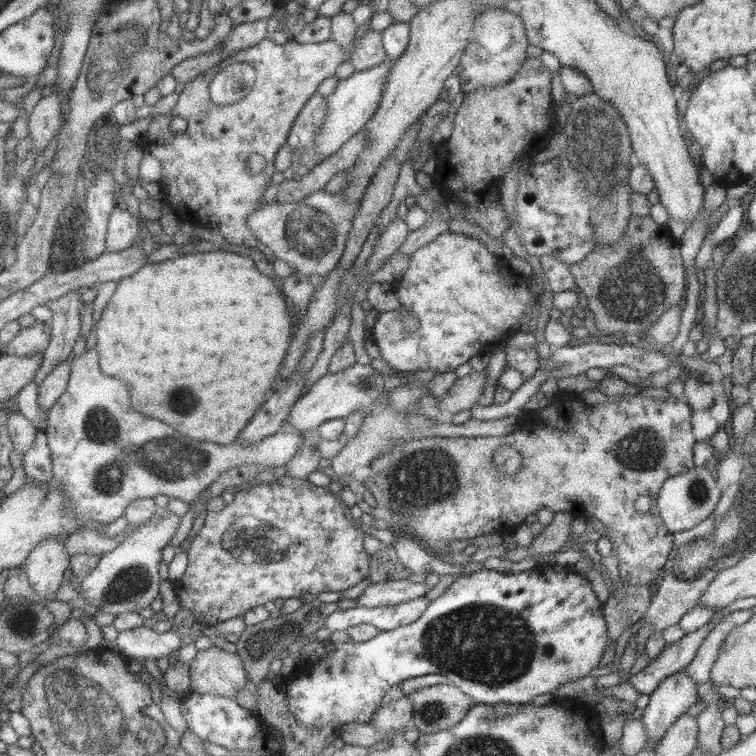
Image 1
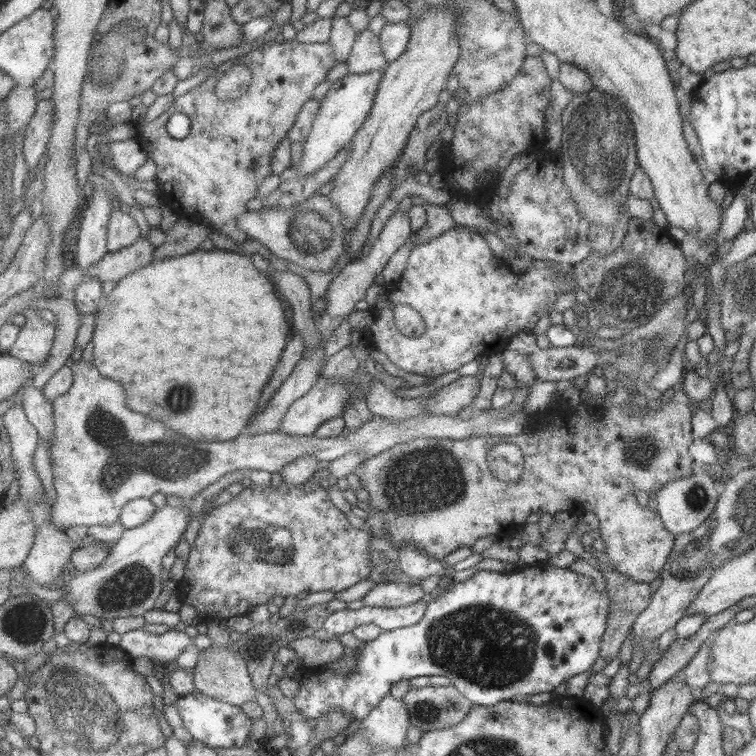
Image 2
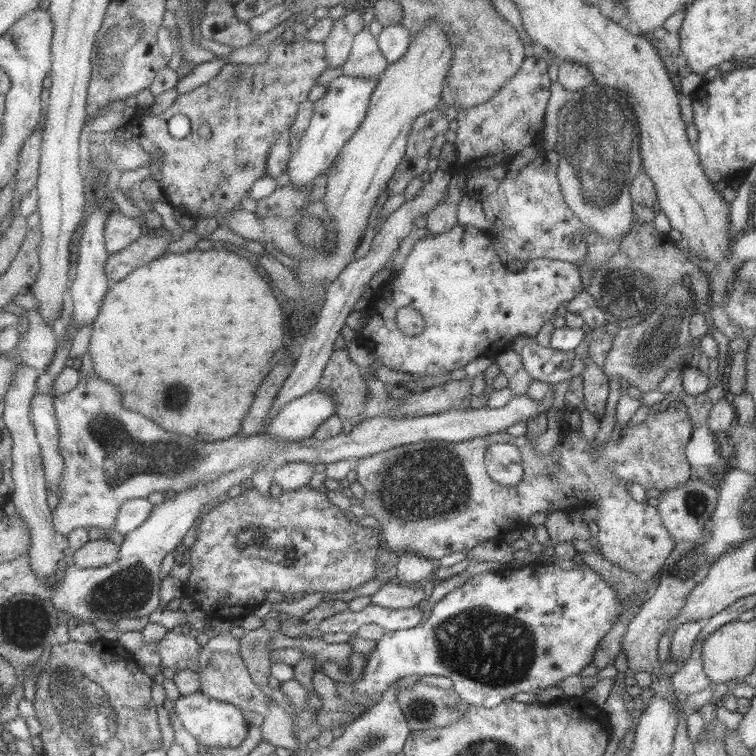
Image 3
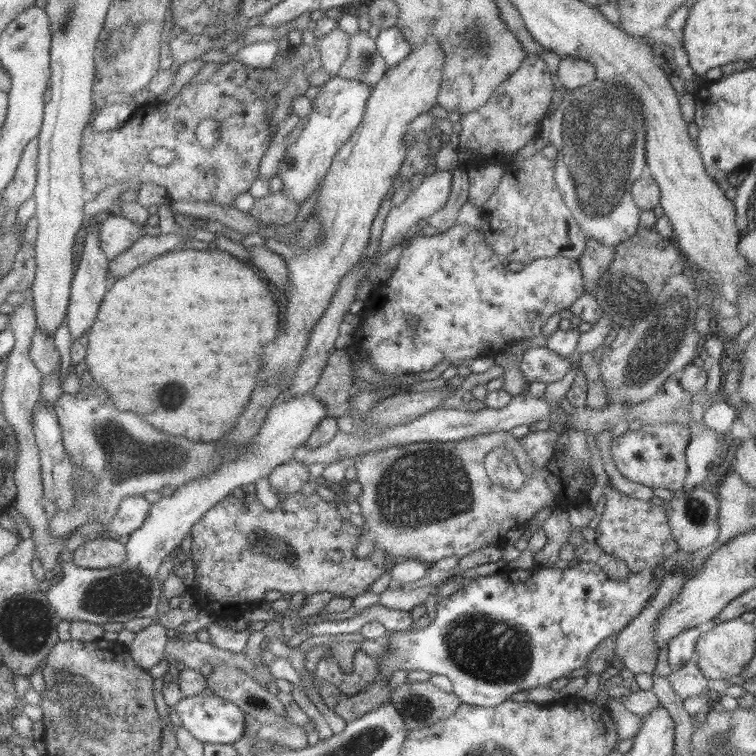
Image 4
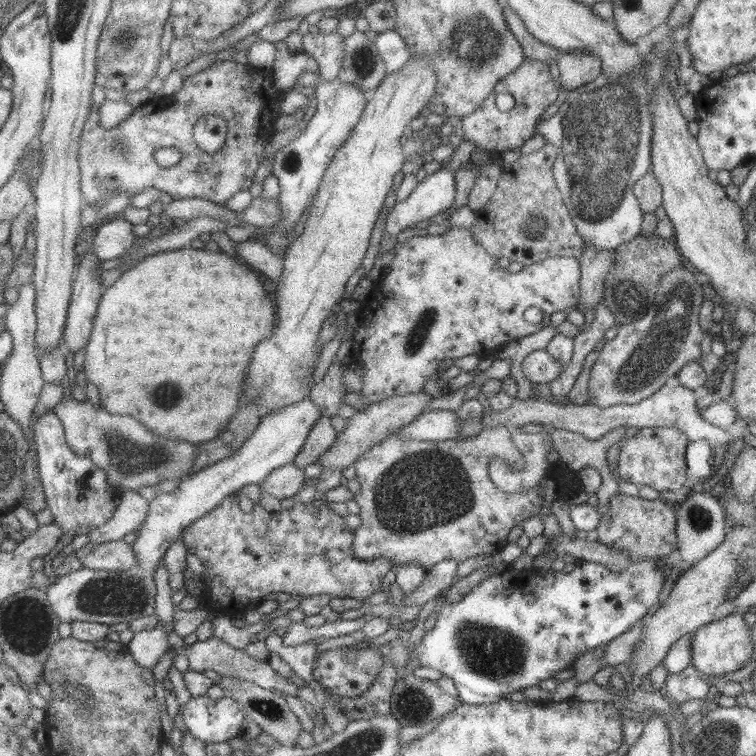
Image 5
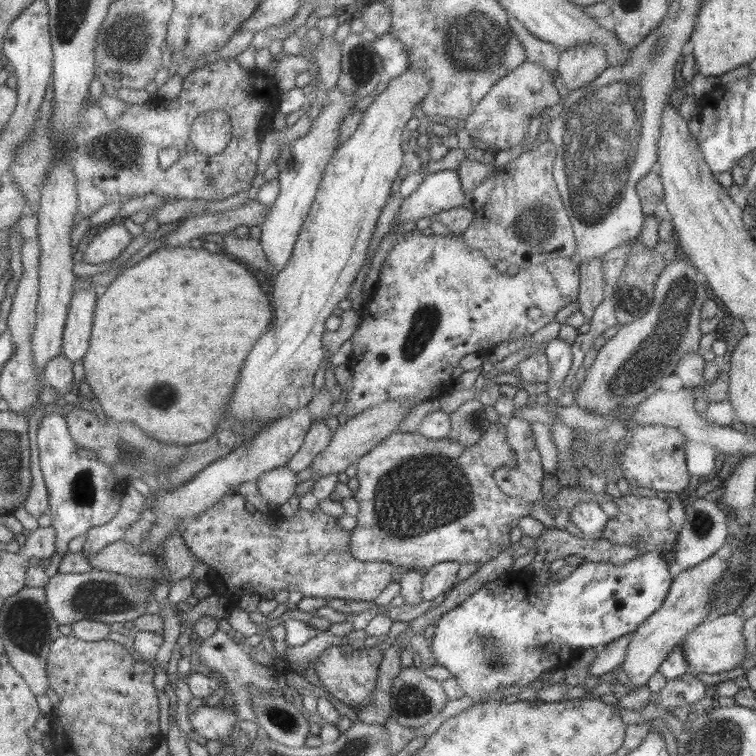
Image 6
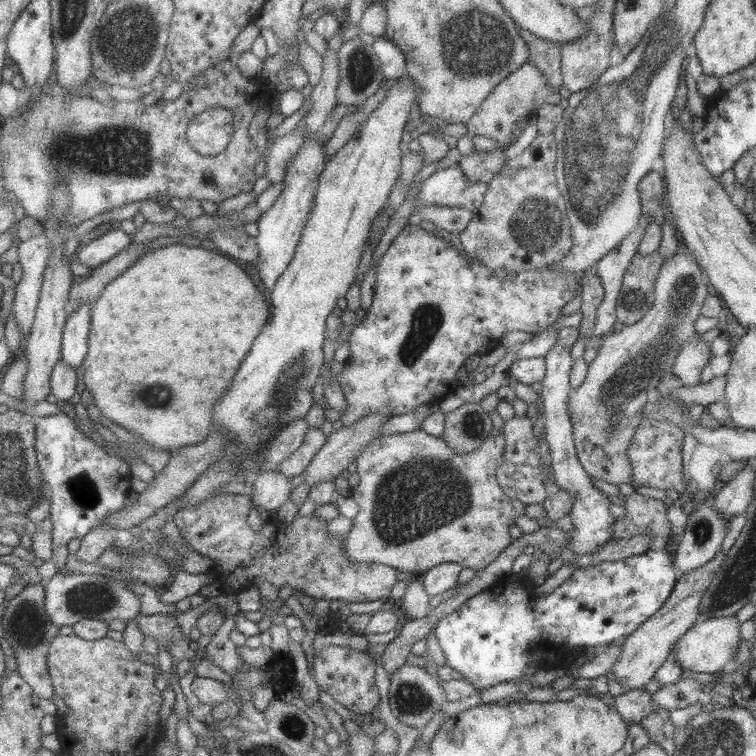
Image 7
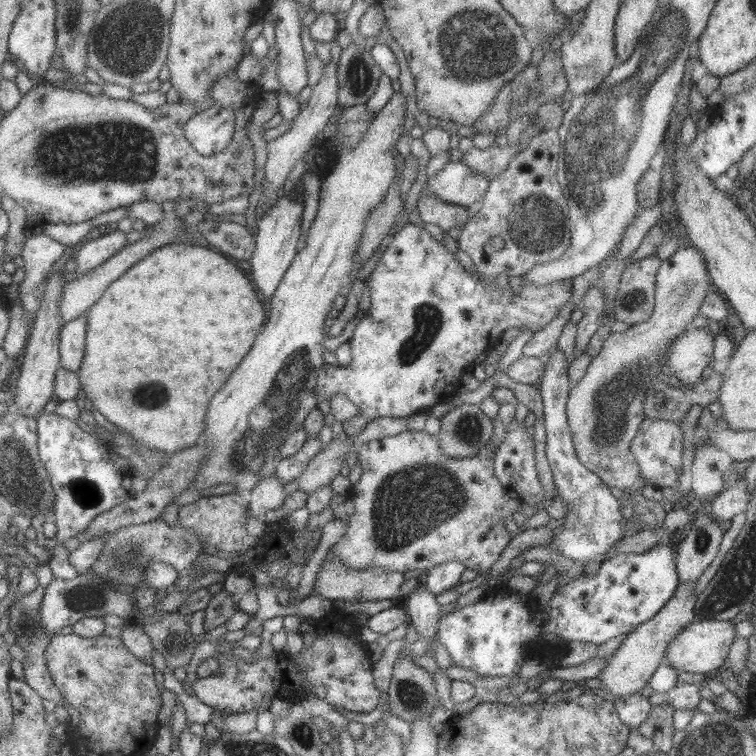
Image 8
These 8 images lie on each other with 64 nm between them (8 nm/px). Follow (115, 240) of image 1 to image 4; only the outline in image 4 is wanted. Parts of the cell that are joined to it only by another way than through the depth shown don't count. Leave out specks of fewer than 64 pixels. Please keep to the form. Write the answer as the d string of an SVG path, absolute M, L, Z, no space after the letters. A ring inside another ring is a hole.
M117 212L102 215L99 245L109 261L127 250L141 235L141 227Z

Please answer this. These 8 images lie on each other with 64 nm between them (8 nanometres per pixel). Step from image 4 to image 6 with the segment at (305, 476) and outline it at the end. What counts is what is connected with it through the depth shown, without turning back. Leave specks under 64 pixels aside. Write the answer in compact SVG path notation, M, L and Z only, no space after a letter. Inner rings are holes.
M284 465L261 473L255 480L260 496L265 501L275 504L275 511L277 506L293 496L297 484L296 474L297 472Z

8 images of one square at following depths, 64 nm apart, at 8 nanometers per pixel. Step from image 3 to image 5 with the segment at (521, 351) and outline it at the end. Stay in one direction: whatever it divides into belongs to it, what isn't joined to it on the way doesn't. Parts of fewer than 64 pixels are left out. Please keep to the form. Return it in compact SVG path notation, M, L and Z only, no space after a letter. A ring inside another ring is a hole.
M544 349L535 350L525 356L521 367L523 376L537 385L555 380L563 370L563 366L559 365Z

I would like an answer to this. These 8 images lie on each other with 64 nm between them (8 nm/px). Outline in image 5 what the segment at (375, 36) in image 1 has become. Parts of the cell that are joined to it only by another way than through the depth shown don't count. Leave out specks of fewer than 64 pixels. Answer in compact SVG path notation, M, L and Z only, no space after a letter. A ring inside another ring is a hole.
M360 31L345 37L345 52L338 78L345 84L353 84L368 95L386 75L384 62L375 50L374 41L369 41Z

